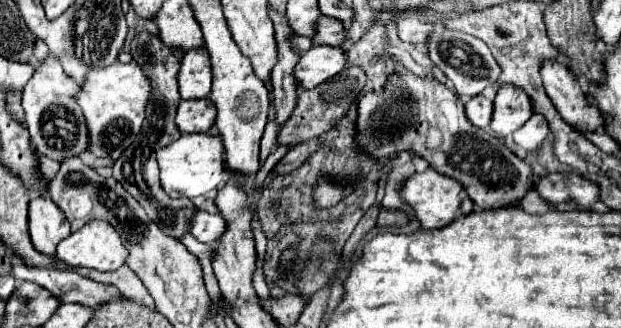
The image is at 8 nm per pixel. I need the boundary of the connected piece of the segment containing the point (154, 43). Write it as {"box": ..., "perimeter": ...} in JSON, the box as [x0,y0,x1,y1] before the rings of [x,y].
{"box":[113,31,197,239],"perimeter":[[[147,31],[137,33],[137,37],[131,41],[131,55],[143,67],[147,77],[151,79],[153,93],[151,93],[151,101],[147,105],[147,117],[143,121],[141,133],[131,143],[131,147],[127,147],[127,151],[123,151],[123,155],[115,161],[113,177],[141,203],[141,207],[147,211],[149,219],[165,235],[169,235],[173,239],[181,239],[191,231],[189,223],[191,223],[191,217],[195,215],[197,207],[189,199],[171,199],[163,191],[163,187],[159,183],[159,167],[157,167],[157,159],[155,159],[157,149],[167,147],[167,143],[173,143],[175,139],[181,137],[181,131],[175,127],[175,113],[181,103],[179,83],[177,83],[181,63],[173,55],[171,47],[167,47],[159,37],[155,37]]]}

